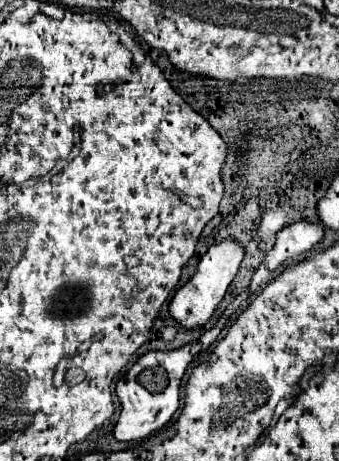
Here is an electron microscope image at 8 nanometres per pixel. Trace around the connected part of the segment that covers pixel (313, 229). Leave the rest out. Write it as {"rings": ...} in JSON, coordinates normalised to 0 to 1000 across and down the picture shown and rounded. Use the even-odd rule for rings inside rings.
{"rings":[[[864,482],[858,490],[841,490],[823,499],[811,534],[799,547],[782,551],[788,581],[817,581],[829,564],[829,547],[858,547],[858,560],[900,551],[917,542],[941,521],[953,516],[953,490],[947,486],[917,486],[917,482]]]}

